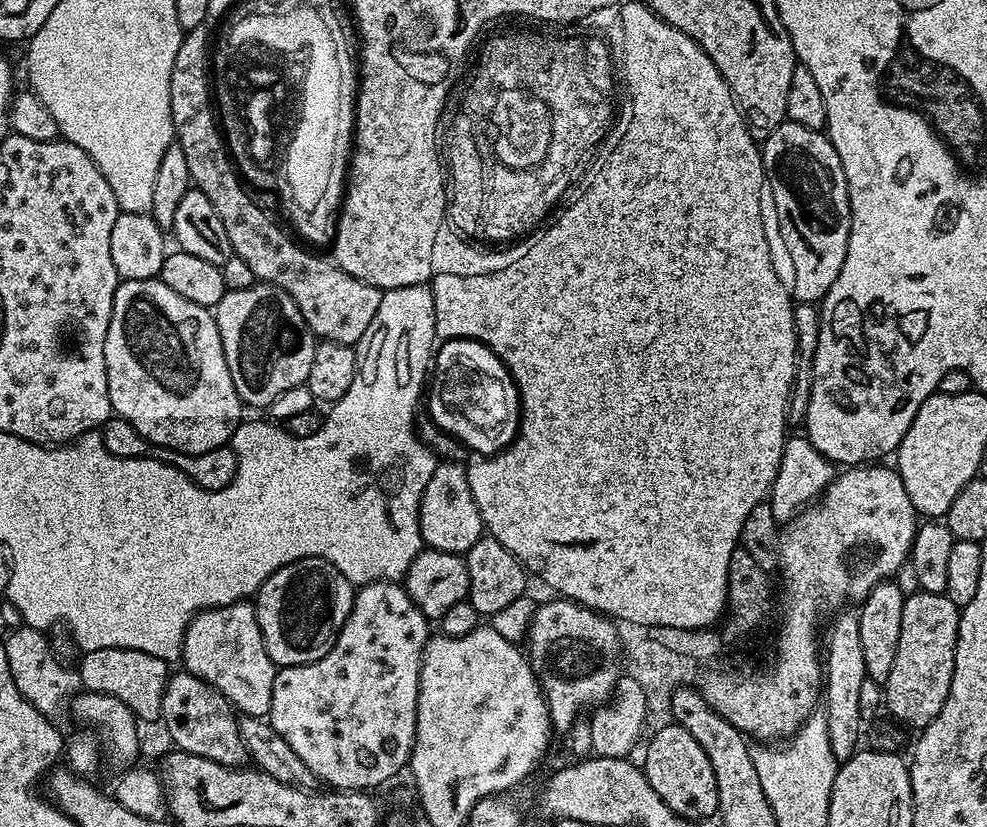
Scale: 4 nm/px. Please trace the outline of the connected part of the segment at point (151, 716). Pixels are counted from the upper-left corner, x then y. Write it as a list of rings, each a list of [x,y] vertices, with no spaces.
[[[100,647],[84,652],[82,658],[78,663],[78,671],[85,691],[106,693],[118,698],[143,723],[157,723],[161,719],[162,694],[170,675],[167,661],[152,654],[120,647]]]

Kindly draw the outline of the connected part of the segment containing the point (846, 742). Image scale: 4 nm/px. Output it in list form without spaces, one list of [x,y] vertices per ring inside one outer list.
[[[844,610],[835,617],[832,633],[826,636],[826,657],[823,671],[823,705],[822,711],[826,718],[827,733],[830,734],[830,747],[834,758],[843,762],[856,755],[860,744],[860,711],[858,698],[862,695],[862,682],[868,679],[866,658],[862,655],[862,633],[858,630],[859,615],[852,610]]]

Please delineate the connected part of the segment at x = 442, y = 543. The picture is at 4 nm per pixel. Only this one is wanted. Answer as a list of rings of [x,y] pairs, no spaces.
[[[448,458],[437,463],[434,474],[430,474],[430,482],[426,482],[426,490],[422,490],[420,499],[420,533],[427,547],[443,552],[467,554],[470,546],[485,535],[484,519],[480,517],[478,502],[474,502],[474,494],[470,494],[467,467],[455,459]]]

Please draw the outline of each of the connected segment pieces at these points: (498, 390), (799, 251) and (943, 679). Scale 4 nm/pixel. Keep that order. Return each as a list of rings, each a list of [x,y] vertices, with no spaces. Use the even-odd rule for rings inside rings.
[[[448,338],[435,349],[426,404],[427,400],[432,423],[481,457],[503,452],[520,431],[520,392],[516,381],[504,361],[478,340]]]
[[[785,119],[762,141],[762,155],[766,192],[769,197],[772,195],[772,208],[776,211],[776,228],[788,251],[792,272],[796,275],[792,288],[790,284],[791,295],[801,304],[816,304],[823,301],[830,286],[834,286],[834,278],[838,278],[838,270],[842,270],[842,262],[846,262],[846,246],[852,225],[848,183],[838,158],[838,150],[834,150],[823,131],[815,132]]]
[[[918,591],[902,606],[902,630],[888,679],[883,681],[884,704],[904,724],[922,730],[942,710],[954,678],[954,654],[961,609],[938,592]]]

